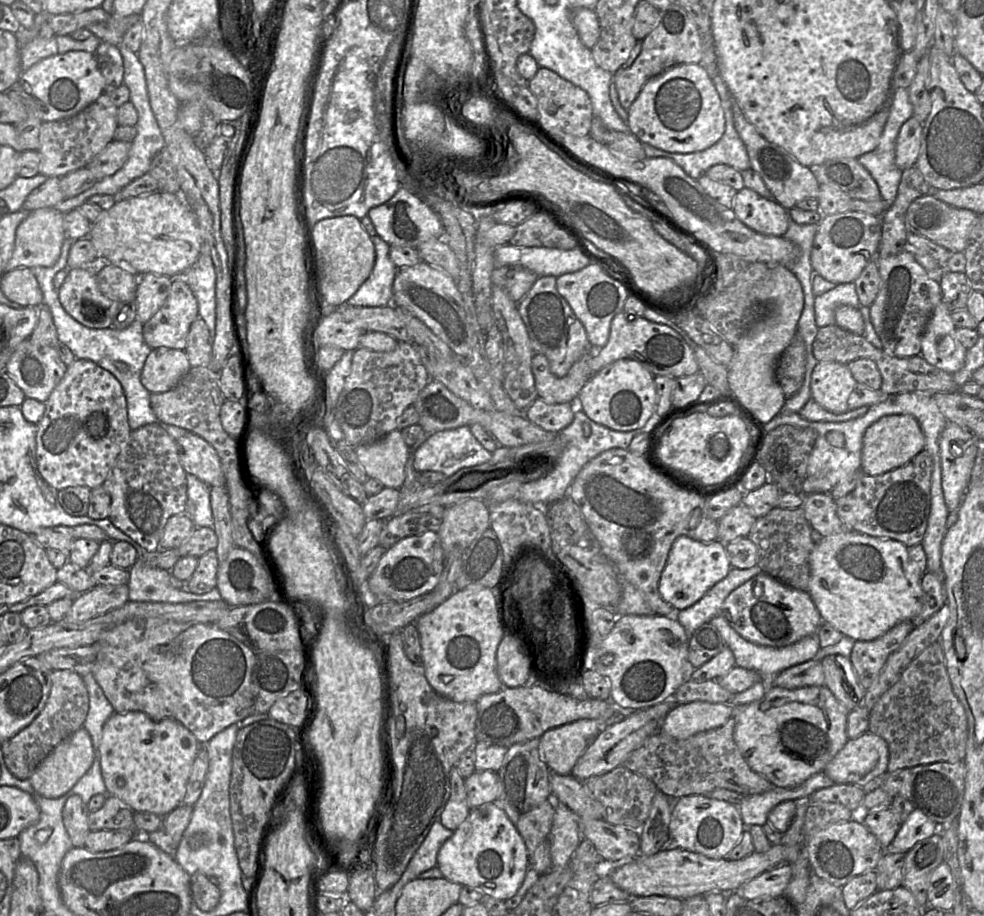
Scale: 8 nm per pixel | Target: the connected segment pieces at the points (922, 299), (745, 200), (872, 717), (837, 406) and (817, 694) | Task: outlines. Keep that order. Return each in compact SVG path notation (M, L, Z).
M910 248L894 256L877 254L875 260L880 274L880 289L869 308L882 349L898 358L920 356L926 325L935 307L942 302L940 283L916 261Z
M750 188L737 191L732 210L744 225L766 236L783 236L789 226L788 210Z
M940 641L915 657L900 679L876 701L869 712L868 731L887 742L888 773L935 762L964 760L968 721L962 704L953 693Z
M818 362L811 376L811 398L835 414L863 406L871 407L889 396L857 382L848 366L838 362Z
M826 685L803 686L794 689L787 689L778 686L768 686L765 695L759 700L740 706L734 706L734 712L732 715L735 719L734 741L741 755L752 770L764 776L772 783L773 786L793 788L802 784L813 774L823 772L826 765L844 747L849 739L846 732L848 712L849 710L837 700L837 698Z

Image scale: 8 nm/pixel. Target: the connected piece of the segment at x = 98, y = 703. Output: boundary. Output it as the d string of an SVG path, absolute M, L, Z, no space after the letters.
M92 673L82 676L89 696L89 710L83 727L89 732L93 747L98 751L103 726L115 710Z

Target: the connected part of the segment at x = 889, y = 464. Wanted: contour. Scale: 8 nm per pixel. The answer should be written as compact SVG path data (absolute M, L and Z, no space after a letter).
M888 415L872 424L863 437L861 470L876 476L900 468L925 448L925 437L918 421L911 415Z

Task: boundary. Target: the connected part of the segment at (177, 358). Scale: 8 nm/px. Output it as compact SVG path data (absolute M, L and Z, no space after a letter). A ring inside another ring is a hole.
M154 348L145 360L141 383L150 393L166 392L174 388L190 368L185 350Z

